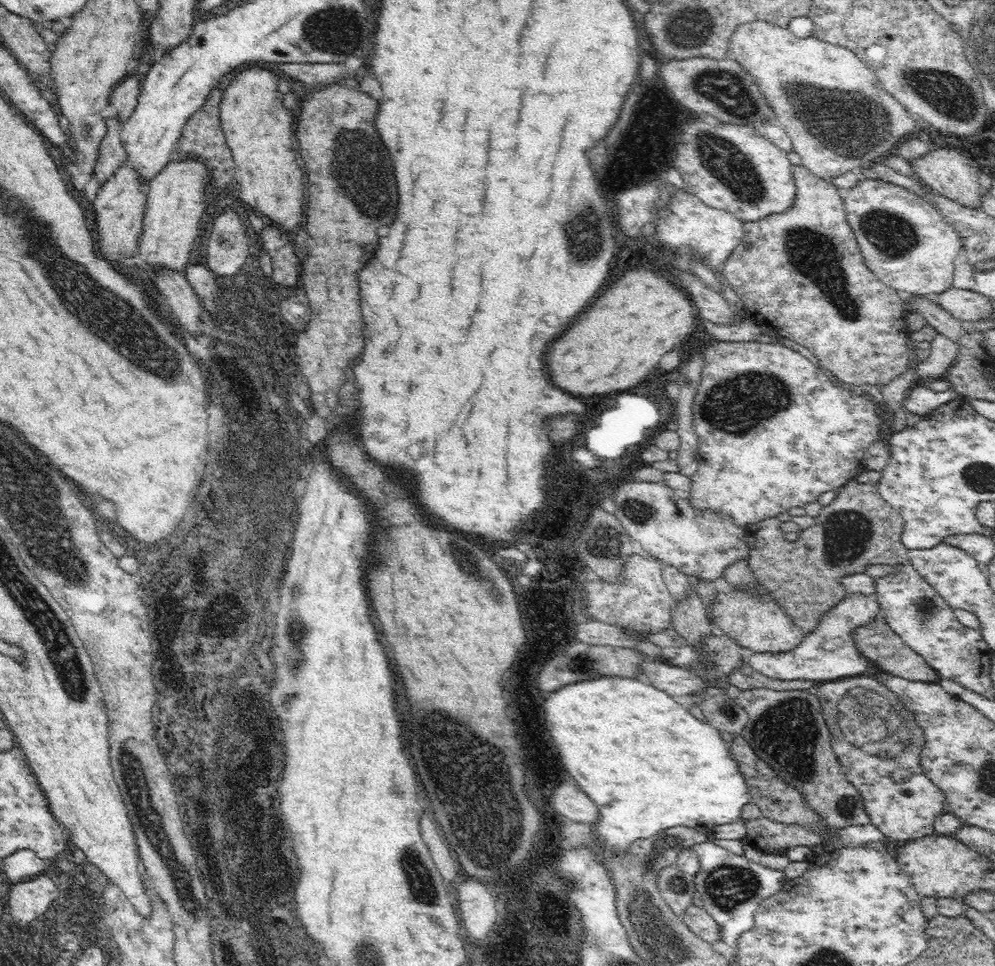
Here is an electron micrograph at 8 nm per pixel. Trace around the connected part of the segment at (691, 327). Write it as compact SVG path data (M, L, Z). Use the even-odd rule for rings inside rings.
M644 268L628 270L550 346L548 376L558 388L578 398L606 398L638 388L662 354L698 328L698 318L693 302L668 280Z

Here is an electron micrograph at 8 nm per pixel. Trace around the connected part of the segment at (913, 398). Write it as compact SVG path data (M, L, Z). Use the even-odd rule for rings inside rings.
M915 384L907 391L907 397L903 404L909 412L926 416L936 408L961 398L963 398L962 395L954 390L936 392L936 390L932 390L928 385Z

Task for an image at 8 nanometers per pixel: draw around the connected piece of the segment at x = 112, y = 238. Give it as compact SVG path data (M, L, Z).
M129 164L122 165L110 180L100 188L93 203L95 209L96 238L98 250L110 262L122 262L124 258L138 256L138 236L142 234L146 205L146 182Z

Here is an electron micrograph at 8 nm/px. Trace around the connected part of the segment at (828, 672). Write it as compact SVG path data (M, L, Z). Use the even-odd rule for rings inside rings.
M872 594L871 596L846 595L834 608L828 609L819 621L814 633L804 636L797 648L777 653L755 653L752 656L751 667L763 675L778 680L836 680L842 676L856 676L862 672L876 673L872 663L866 661L862 654L858 653L857 645L854 645L853 632L858 627L868 624L874 615L881 614L878 601Z

